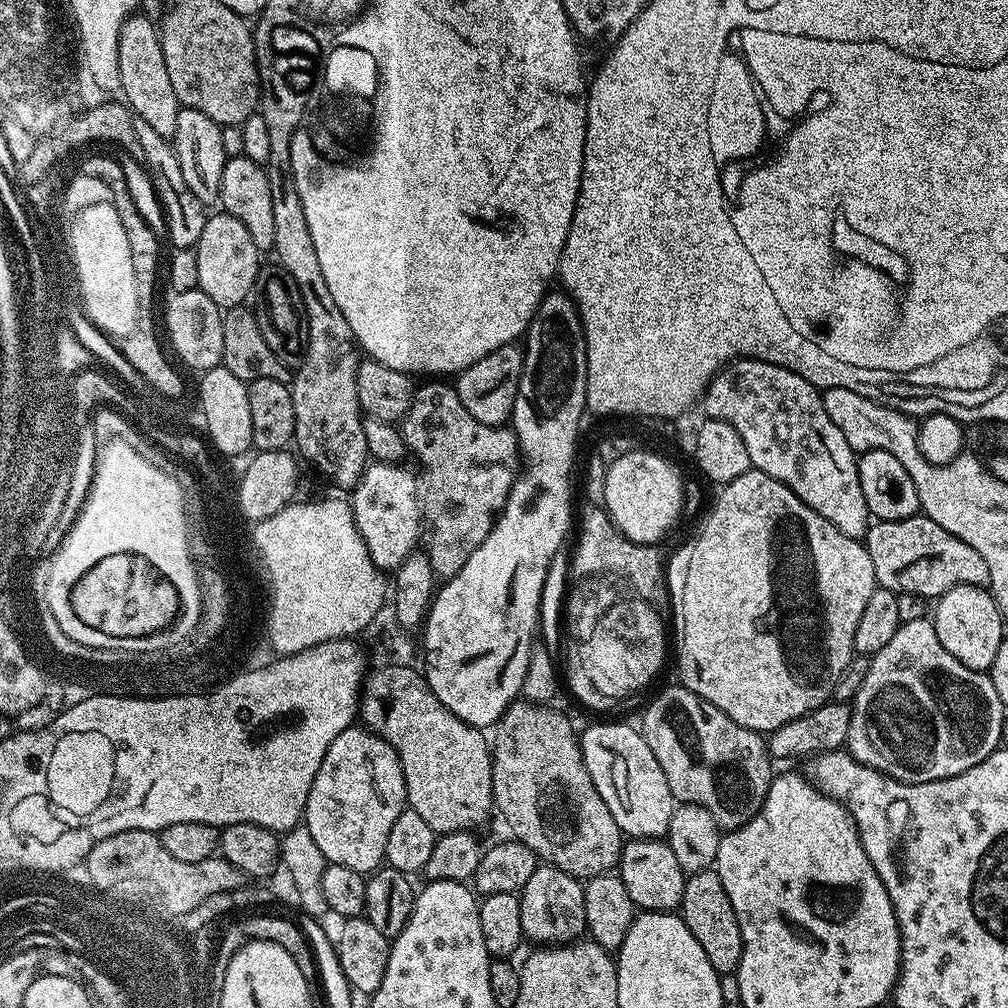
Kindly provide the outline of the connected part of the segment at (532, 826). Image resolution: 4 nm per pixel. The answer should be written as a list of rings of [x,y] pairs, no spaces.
[[[517,702],[512,704],[500,717],[494,728],[495,732],[496,740],[494,736],[490,744],[492,750],[492,797],[495,807],[497,809],[500,807],[501,814],[508,819],[509,826],[516,831],[513,832],[515,839],[528,844],[541,861],[561,868],[564,872],[568,872],[577,878],[591,878],[611,873],[620,863],[620,849],[624,847],[626,840],[620,831],[618,822],[614,822],[614,814],[610,814],[610,806],[606,806],[606,802],[602,802],[602,794],[598,794],[598,790],[586,770],[577,729],[572,729],[571,722],[560,712],[550,712],[548,708],[535,706],[530,702]]]

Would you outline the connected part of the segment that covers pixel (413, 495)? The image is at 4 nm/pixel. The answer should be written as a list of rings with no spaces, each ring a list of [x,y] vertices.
[[[428,382],[432,384],[424,384],[415,389],[412,394],[411,403],[403,413],[404,428],[402,426],[402,439],[406,448],[416,455],[416,460],[420,463],[420,473],[417,476],[404,476],[404,472],[398,465],[393,462],[372,462],[365,467],[364,472],[360,475],[360,480],[356,483],[356,487],[351,489],[350,503],[352,505],[352,516],[356,520],[356,530],[360,534],[360,539],[364,541],[366,550],[373,563],[381,570],[396,570],[412,553],[415,553],[421,546],[420,539],[424,539],[428,543],[426,555],[432,564],[432,571],[437,577],[451,578],[456,576],[462,566],[470,558],[470,554],[474,554],[474,550],[478,550],[478,546],[482,546],[482,542],[490,534],[490,530],[495,528],[496,521],[504,507],[508,502],[508,495],[512,492],[512,487],[516,484],[518,473],[516,467],[522,460],[521,453],[518,451],[518,437],[511,427],[493,426],[486,422],[478,422],[478,418],[474,418],[474,414],[470,414],[470,410],[466,410],[466,406],[462,406],[462,402],[458,398],[455,387],[451,383],[436,384],[440,382]]]

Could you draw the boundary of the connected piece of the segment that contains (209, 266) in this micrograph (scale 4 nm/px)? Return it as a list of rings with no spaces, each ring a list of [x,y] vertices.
[[[225,212],[209,215],[202,238],[195,245],[198,258],[198,286],[220,309],[241,307],[254,286],[260,262],[260,250],[250,232],[232,215]]]

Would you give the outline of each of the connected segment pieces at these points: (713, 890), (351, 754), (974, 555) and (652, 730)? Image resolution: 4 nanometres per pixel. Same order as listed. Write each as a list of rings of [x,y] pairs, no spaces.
[[[704,868],[685,879],[678,912],[683,916],[690,934],[698,938],[698,946],[706,950],[710,966],[714,966],[714,970],[721,974],[735,973],[742,958],[742,930],[738,926],[734,906],[730,906],[730,898],[726,898],[726,886],[722,886],[722,878],[718,878],[715,870]]]
[[[360,726],[342,730],[342,734],[330,742],[330,750],[326,750],[322,766],[318,766],[318,774],[307,797],[303,823],[328,864],[346,866],[361,874],[372,874],[385,863],[386,838],[390,838],[390,829],[394,827],[398,814],[404,812],[408,795],[398,754],[383,738]]]
[[[923,514],[905,520],[876,520],[869,523],[866,547],[870,562],[874,562],[877,585],[890,588],[905,597],[938,598],[943,592],[959,584],[985,587],[990,578],[990,570],[986,570],[986,562],[982,562],[982,554],[978,554],[978,550],[966,546],[966,542],[942,530],[938,522]]]
[[[675,687],[658,693],[649,702],[642,727],[644,741],[650,746],[654,758],[658,758],[658,766],[662,766],[662,774],[666,774],[666,782],[677,801],[698,804],[710,810],[714,822],[722,830],[741,828],[759,812],[764,796],[772,785],[774,764],[766,751],[765,737],[761,733],[751,732],[746,726],[738,726],[734,718],[722,714],[718,706],[706,702],[689,688]]]

